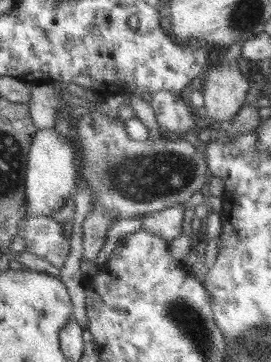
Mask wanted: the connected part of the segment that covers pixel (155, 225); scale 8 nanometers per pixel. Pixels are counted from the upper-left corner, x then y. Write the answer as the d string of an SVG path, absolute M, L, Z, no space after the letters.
M178 204L160 212L143 214L143 217L138 218L141 230L171 242L182 234L184 210L185 206Z

